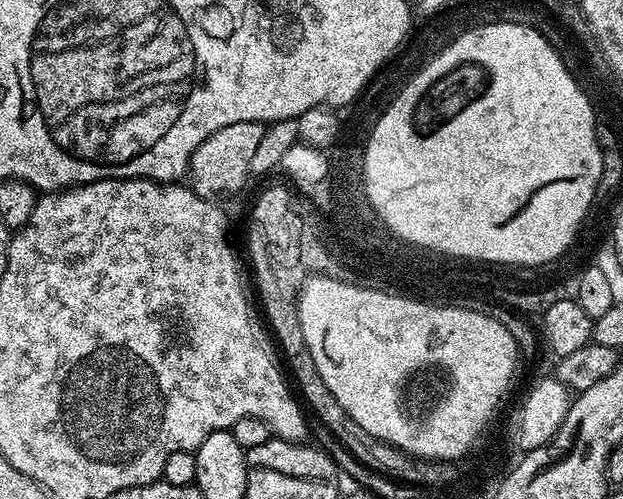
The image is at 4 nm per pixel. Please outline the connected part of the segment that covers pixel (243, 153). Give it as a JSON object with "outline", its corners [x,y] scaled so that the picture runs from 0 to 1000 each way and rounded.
{"outline":[[[376,244],[376,253],[356,253],[356,261],[337,269],[337,277],[331,277],[331,285],[311,301],[308,323],[302,327],[308,383],[342,405],[361,405],[371,393],[382,391],[404,353],[401,325],[411,295],[421,287],[424,261],[425,251],[414,244]]]}

